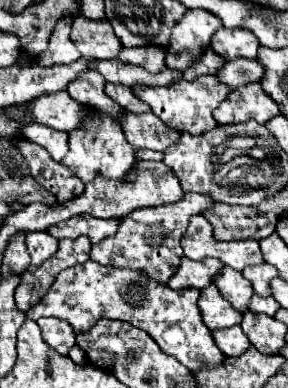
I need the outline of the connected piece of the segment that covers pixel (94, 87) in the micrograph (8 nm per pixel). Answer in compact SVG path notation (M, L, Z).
M88 68L84 72L80 72L80 76L76 76L76 80L72 80L72 84L66 90L78 104L96 108L108 116L112 116L114 120L120 118L122 108L118 104L112 104L112 100L108 100L108 96L104 94L104 78L100 76L100 72Z

